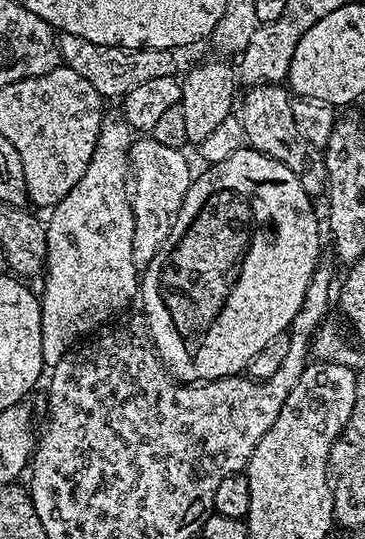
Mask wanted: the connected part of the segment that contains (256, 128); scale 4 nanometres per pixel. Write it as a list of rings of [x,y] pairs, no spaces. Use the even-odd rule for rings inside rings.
[[[277,83],[255,85],[244,90],[245,98],[240,98],[241,129],[245,132],[248,148],[259,151],[287,167],[301,180],[301,185],[310,197],[320,198],[327,189],[327,167],[325,154],[318,146],[303,139],[303,131],[295,127],[295,115],[291,115],[291,103],[294,98],[288,88]]]

